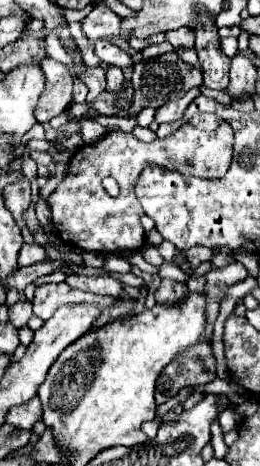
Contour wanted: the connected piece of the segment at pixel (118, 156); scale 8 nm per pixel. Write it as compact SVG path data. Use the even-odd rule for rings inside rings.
M196 114L164 140L156 138L150 144L140 142L132 134L110 132L100 142L82 146L76 152L76 164L68 164L68 174L48 198L48 204L54 210L54 228L58 238L64 244L72 244L88 252L116 254L124 250L138 250L144 244L144 228L140 224L140 216L144 212L134 194L134 186L144 162L154 162L188 176L216 180L228 172L232 148L232 126L216 114ZM106 176L112 176L120 186L120 194L116 198L108 196L102 188L102 180Z

